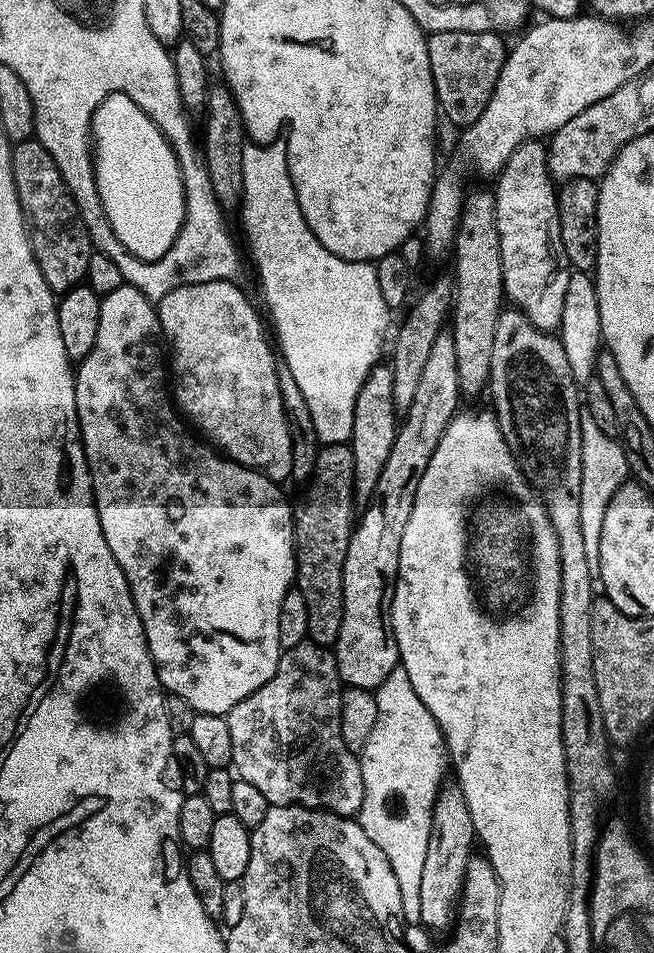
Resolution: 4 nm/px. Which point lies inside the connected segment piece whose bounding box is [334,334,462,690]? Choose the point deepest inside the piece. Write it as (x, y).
(366, 649)

